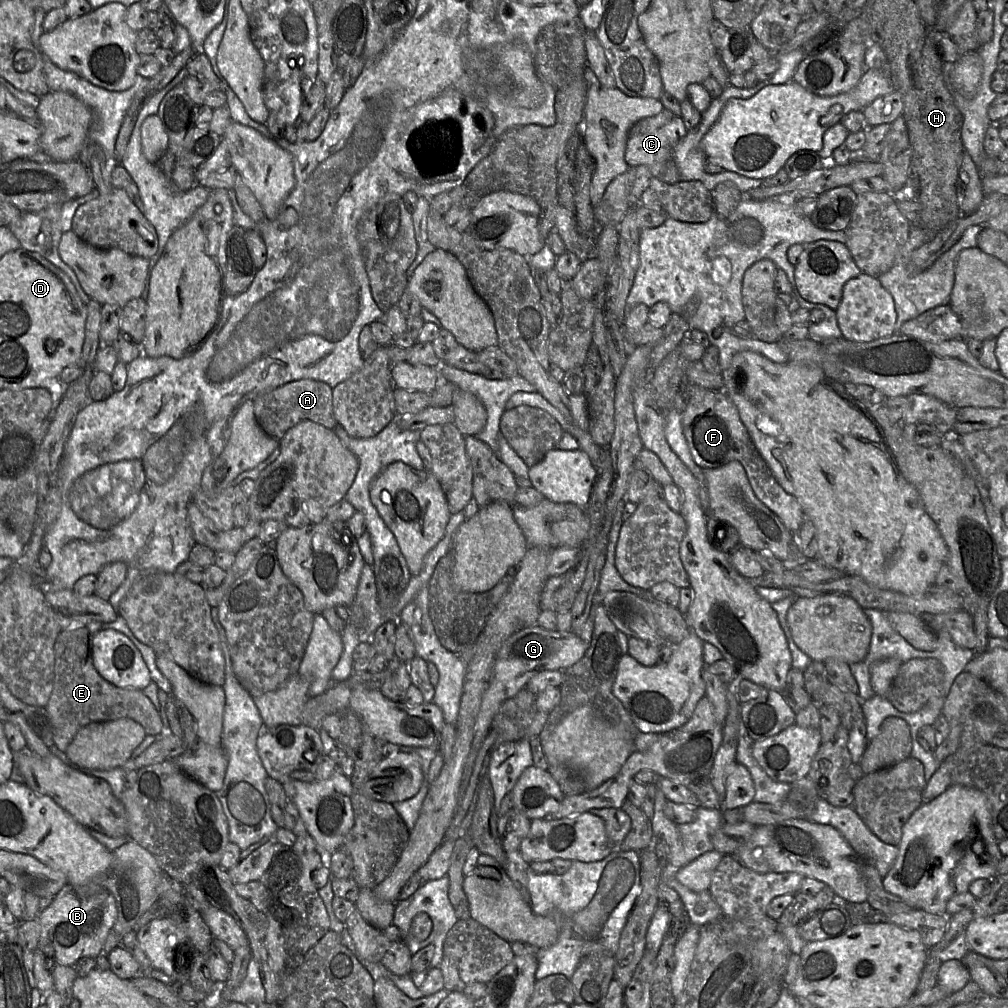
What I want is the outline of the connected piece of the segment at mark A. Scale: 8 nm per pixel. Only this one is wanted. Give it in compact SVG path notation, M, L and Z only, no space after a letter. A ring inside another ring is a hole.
M292 381L259 395L253 402L257 423L267 435L279 441L289 429L303 421L312 421L329 429L337 425L332 406L332 388L322 381Z

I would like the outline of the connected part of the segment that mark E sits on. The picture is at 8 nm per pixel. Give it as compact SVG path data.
M85 626L63 630L54 645L54 685L45 708L49 713L57 749L65 752L77 732L92 722L130 718L140 723L147 735L163 733L159 711L142 690L117 687L98 673L93 665L91 639L92 634Z

